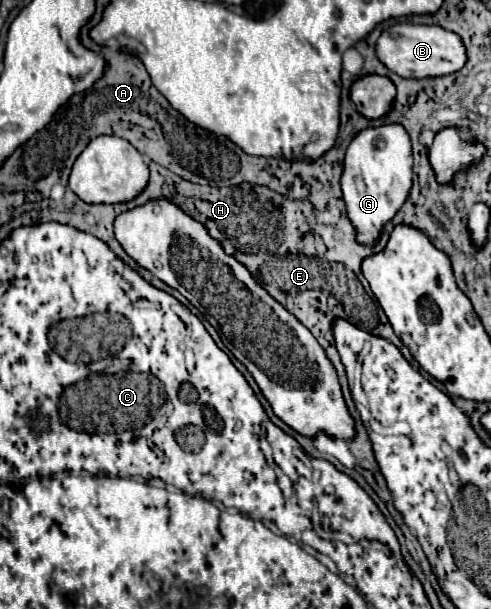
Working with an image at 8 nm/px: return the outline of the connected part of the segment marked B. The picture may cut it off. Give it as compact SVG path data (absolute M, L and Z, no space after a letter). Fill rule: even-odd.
M397 23L391 29L383 31L377 41L377 57L387 69L395 71L401 77L411 79L451 75L467 63L467 51L457 33L447 31L439 25L411 25L411 23Z

